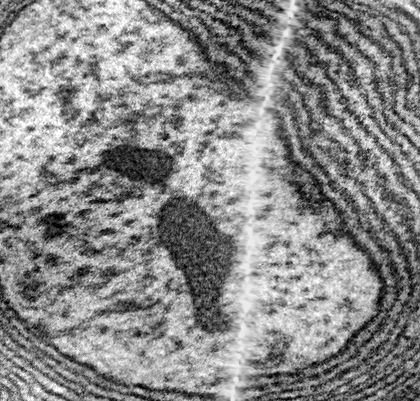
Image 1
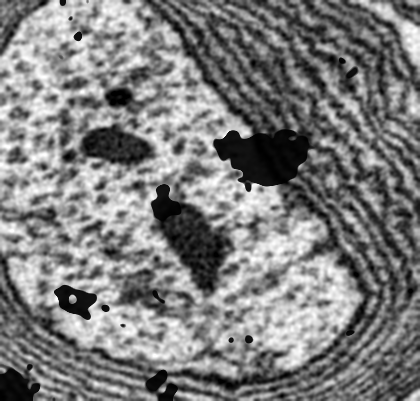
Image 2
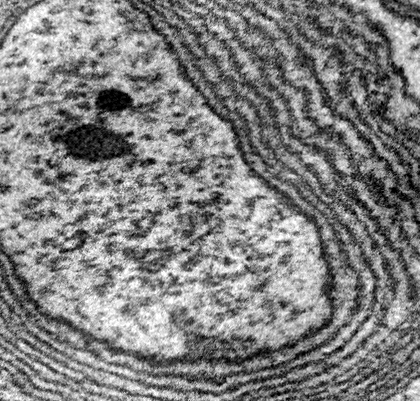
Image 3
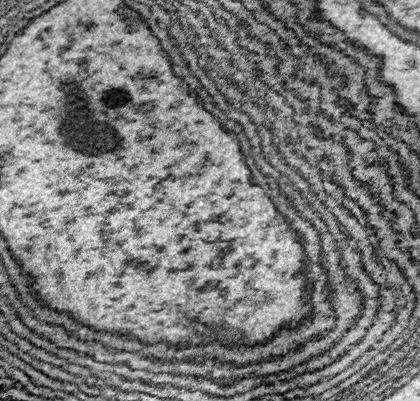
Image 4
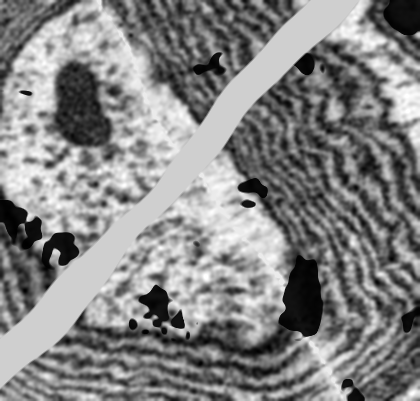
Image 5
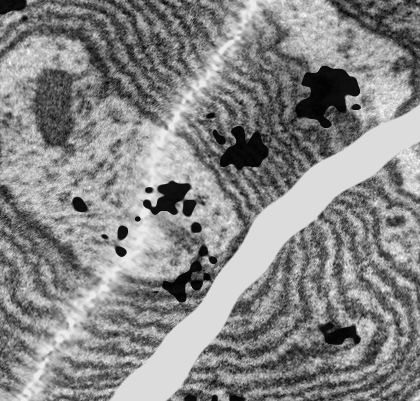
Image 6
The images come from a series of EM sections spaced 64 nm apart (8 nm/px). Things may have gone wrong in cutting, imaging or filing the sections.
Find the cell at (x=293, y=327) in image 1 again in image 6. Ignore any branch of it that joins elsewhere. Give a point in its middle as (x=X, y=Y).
(x=91, y=175)

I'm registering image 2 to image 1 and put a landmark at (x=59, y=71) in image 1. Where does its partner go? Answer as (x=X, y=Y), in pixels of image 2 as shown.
(x=63, y=67)

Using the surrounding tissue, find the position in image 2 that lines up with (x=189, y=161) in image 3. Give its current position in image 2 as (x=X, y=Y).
(x=192, y=160)

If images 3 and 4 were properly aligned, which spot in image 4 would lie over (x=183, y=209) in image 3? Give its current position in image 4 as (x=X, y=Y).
(x=180, y=215)

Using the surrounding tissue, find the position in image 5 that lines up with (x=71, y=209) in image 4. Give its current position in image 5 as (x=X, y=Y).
(x=73, y=202)

